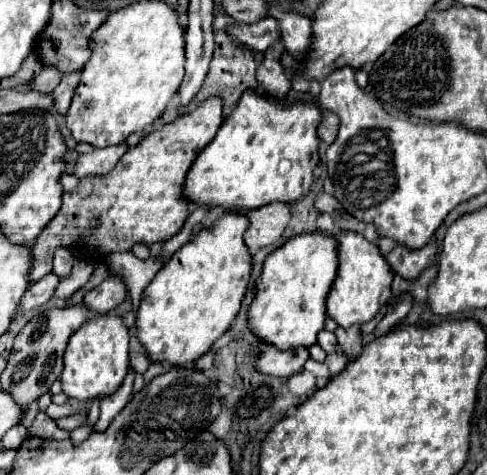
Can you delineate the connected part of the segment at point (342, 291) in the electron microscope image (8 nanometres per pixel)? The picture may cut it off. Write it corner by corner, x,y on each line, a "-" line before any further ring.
333,231
333,237
337,239
337,275
333,279
331,291
327,293
327,315
341,327
351,327
351,325
361,325
371,321
381,305
389,299
391,295
391,281
393,281
393,271
387,267
385,257
381,255
379,247
371,241
367,241
363,235
353,233
353,231

